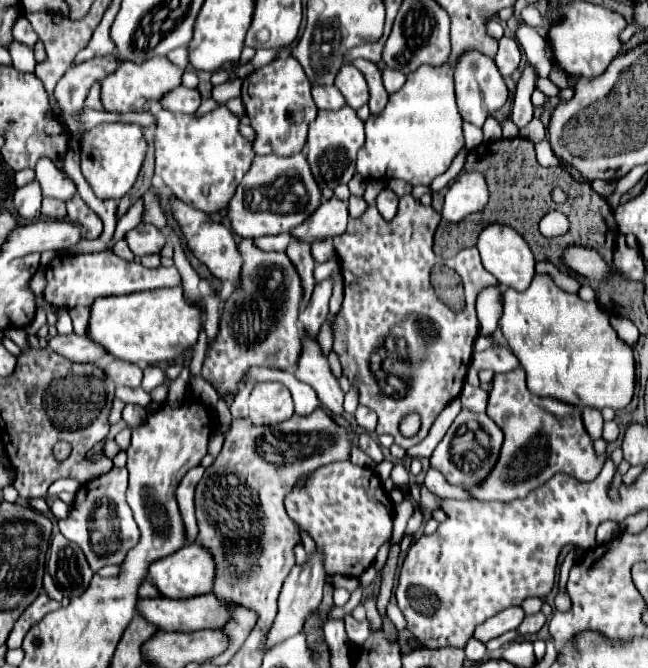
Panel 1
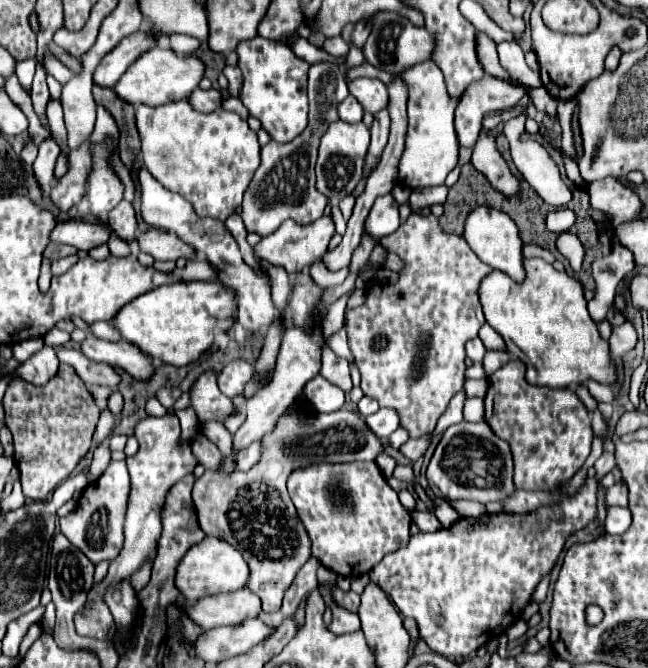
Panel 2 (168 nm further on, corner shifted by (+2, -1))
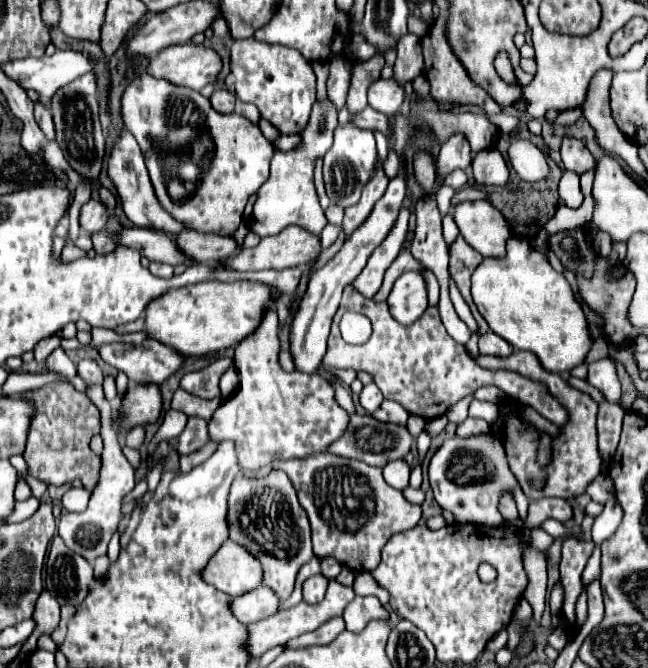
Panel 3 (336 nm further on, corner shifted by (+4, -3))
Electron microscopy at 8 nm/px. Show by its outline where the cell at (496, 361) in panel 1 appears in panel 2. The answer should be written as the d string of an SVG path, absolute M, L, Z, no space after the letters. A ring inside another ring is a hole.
M488 324L480 328L480 340L484 342L484 346L488 350L506 350L506 344L504 344L502 336L492 326L488 326Z

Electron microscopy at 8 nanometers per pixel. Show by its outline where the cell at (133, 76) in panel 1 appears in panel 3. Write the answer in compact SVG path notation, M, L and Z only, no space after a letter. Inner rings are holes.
M184 44L184 46L168 46L162 52L158 52L146 66L146 72L154 78L162 78L174 86L184 86L192 90L202 90L206 84L212 84L216 76L222 70L222 60L212 48L196 46L196 44Z

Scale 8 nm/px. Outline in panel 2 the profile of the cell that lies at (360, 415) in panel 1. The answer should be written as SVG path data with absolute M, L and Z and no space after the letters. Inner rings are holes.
M364 396L360 402L358 402L358 410L362 416L368 416L368 414L374 414L378 410L378 402L370 396Z

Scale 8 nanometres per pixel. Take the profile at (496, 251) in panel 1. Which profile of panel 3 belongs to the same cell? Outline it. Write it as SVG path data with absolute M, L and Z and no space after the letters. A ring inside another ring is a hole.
M478 200L478 202L462 202L454 208L452 212L460 234L464 236L464 240L476 250L480 252L484 258L504 258L506 256L506 242L512 236L512 228L508 224L508 220L502 216L500 210L496 210L490 202L486 200Z

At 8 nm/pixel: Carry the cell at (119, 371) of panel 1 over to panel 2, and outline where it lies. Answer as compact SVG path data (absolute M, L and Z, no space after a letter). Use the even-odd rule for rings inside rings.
M58 348L56 350L60 362L74 366L76 374L84 380L86 386L108 386L108 388L116 388L120 382L118 372L108 366L108 364L94 364L92 360L86 360L86 356L82 356L82 352L76 350L68 350L68 348Z

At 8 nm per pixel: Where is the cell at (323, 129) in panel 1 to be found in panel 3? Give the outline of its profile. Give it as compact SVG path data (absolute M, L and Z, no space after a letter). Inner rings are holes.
M346 124L338 126L334 130L334 144L332 148L324 154L324 184L326 184L326 194L332 204L348 208L360 200L362 186L368 182L370 172L376 164L376 142L374 134L370 130L360 130L358 126Z

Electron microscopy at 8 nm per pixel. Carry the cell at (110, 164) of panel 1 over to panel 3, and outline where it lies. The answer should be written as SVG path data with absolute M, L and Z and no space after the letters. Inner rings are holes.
M88 202L82 206L82 212L80 212L82 230L86 230L88 234L96 234L106 228L106 222L108 222L108 214L102 202Z

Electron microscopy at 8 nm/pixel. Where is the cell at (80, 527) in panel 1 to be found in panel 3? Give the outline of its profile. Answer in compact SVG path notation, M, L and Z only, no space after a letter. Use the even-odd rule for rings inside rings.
M90 386L88 388L88 398L94 402L94 406L100 410L100 418L102 418L102 428L100 428L100 436L104 440L104 450L102 450L102 470L100 470L100 482L96 484L96 488L92 490L88 508L84 512L66 512L60 518L58 524L58 534L64 538L66 546L80 554L82 558L86 558L88 562L94 562L98 556L106 554L108 542L112 538L112 534L118 528L120 516L122 516L122 500L128 492L132 492L132 488L136 486L134 482L134 468L132 464L124 458L120 444L116 440L116 428L114 428L114 414L112 414L112 406L106 402L102 386Z

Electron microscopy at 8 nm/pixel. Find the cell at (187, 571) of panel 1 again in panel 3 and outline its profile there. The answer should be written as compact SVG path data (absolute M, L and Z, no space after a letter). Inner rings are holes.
M226 540L218 548L200 574L206 584L212 584L228 596L240 596L258 588L262 578L260 562L232 540Z

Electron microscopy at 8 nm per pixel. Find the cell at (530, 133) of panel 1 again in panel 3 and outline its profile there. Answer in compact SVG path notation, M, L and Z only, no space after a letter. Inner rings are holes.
M591 195L584 196L582 206L580 208L568 208L568 206L560 206L558 212L546 222L546 226L540 230L538 238L534 240L538 246L546 246L546 236L554 234L554 232L566 232L566 230L574 230L582 224L588 224L592 220L594 212L594 200Z

